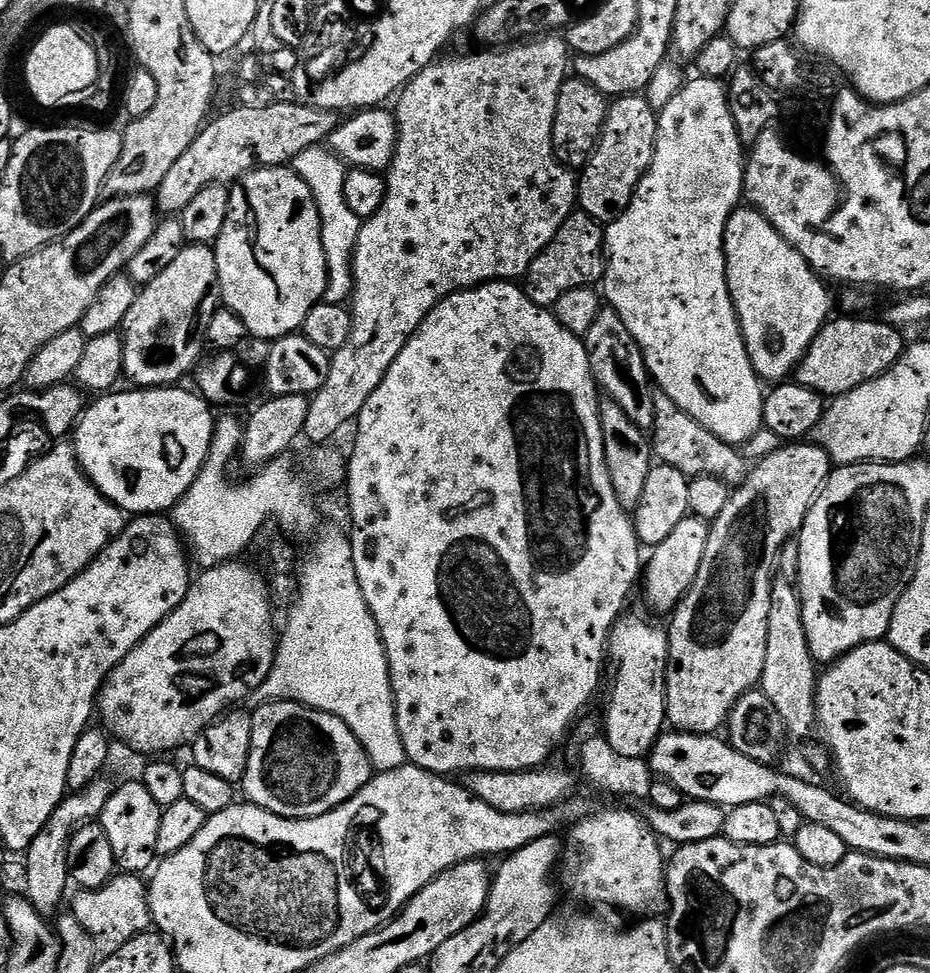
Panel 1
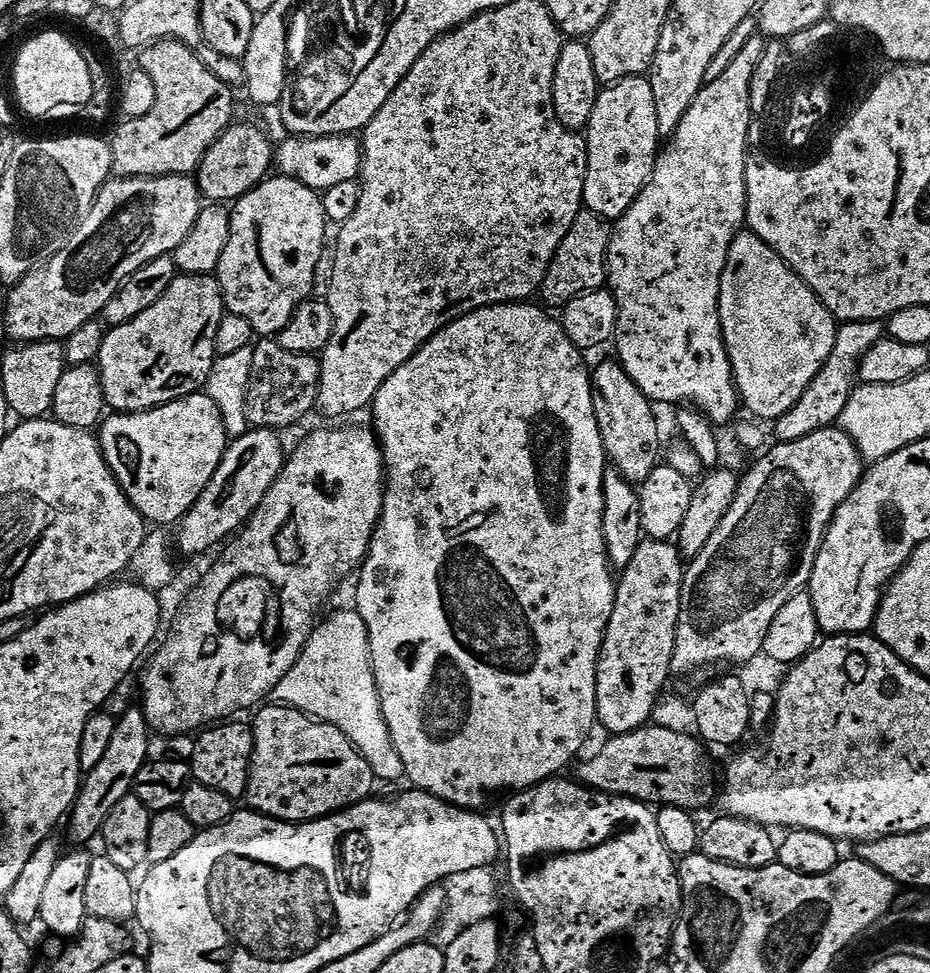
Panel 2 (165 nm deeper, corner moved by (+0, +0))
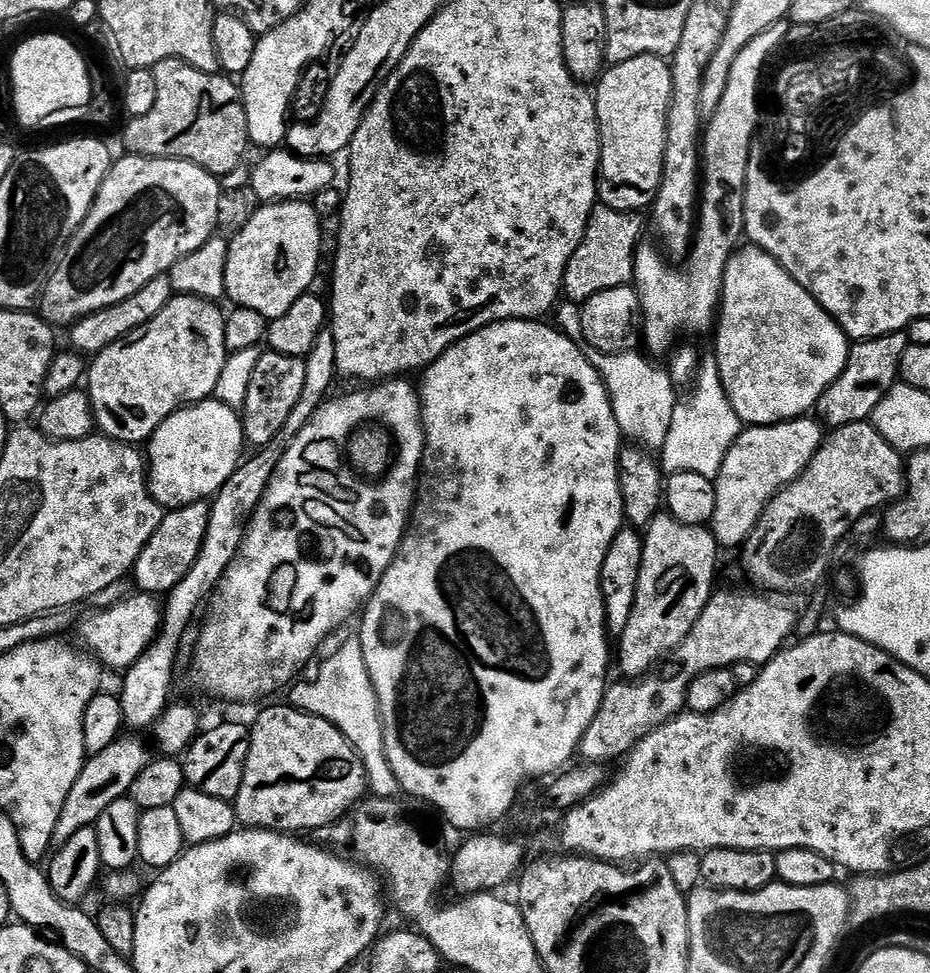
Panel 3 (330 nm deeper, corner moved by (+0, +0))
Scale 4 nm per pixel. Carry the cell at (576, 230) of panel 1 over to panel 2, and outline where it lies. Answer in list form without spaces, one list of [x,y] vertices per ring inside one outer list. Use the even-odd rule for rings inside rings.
[[[591,214],[577,216],[566,238],[562,238],[562,246],[558,246],[554,258],[548,264],[546,278],[540,283],[539,299],[544,299],[543,303],[549,309],[560,310],[583,292],[593,292],[605,287],[608,279],[609,239],[610,224],[604,217]]]

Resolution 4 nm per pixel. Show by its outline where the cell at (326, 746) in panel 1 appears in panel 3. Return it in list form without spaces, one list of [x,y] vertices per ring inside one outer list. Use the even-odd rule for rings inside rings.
[[[284,704],[266,709],[257,718],[256,725],[251,725],[250,754],[246,758],[246,770],[242,774],[242,786],[234,807],[237,821],[244,828],[304,834],[307,828],[324,828],[334,823],[347,808],[355,809],[365,799],[368,775],[352,743],[333,724]]]

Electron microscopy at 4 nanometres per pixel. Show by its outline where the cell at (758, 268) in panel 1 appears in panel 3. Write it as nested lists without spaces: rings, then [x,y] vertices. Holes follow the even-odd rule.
[[[745,246],[737,247],[736,251],[733,252],[731,258],[728,260],[728,265],[724,271],[724,289],[720,291],[718,323],[714,328],[714,333],[716,332],[716,353],[714,353],[714,359],[720,371],[722,386],[730,398],[730,406],[734,406],[738,418],[745,425],[783,424],[785,420],[799,420],[805,414],[811,413],[813,409],[815,409],[821,394],[823,394],[823,392],[842,374],[842,370],[848,361],[850,341],[848,337],[844,335],[844,331],[836,325],[832,315],[829,314],[801,284],[794,282],[794,278],[790,278],[790,274],[773,256],[766,254],[761,248],[755,246],[744,247]]]

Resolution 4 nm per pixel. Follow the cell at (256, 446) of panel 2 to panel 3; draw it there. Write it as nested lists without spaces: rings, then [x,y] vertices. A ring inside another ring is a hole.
[[[202,499],[197,504],[169,511],[165,515],[164,521],[158,530],[154,530],[150,542],[146,542],[142,554],[138,554],[136,559],[134,577],[141,593],[167,594],[174,586],[178,586],[178,582],[182,582],[182,578],[186,578],[186,574],[190,574],[206,538],[209,507],[209,501]]]

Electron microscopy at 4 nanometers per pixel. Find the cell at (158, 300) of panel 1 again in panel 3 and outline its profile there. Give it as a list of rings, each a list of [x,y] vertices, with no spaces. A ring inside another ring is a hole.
[[[173,295],[171,302],[158,315],[150,318],[150,322],[146,322],[146,326],[138,326],[138,330],[134,330],[126,338],[122,338],[110,346],[106,346],[106,350],[95,353],[93,360],[96,361],[93,364],[91,361],[90,367],[86,372],[86,391],[92,400],[92,413],[96,415],[96,428],[103,435],[109,436],[112,440],[121,440],[123,444],[133,446],[143,445],[152,439],[153,434],[158,430],[158,426],[162,426],[162,422],[166,422],[166,418],[170,418],[177,408],[183,408],[189,404],[198,404],[202,400],[209,399],[215,393],[218,386],[218,374],[222,374],[222,366],[230,355],[226,346],[225,313],[223,311],[220,312],[220,307],[219,303],[203,300],[197,296]]]

